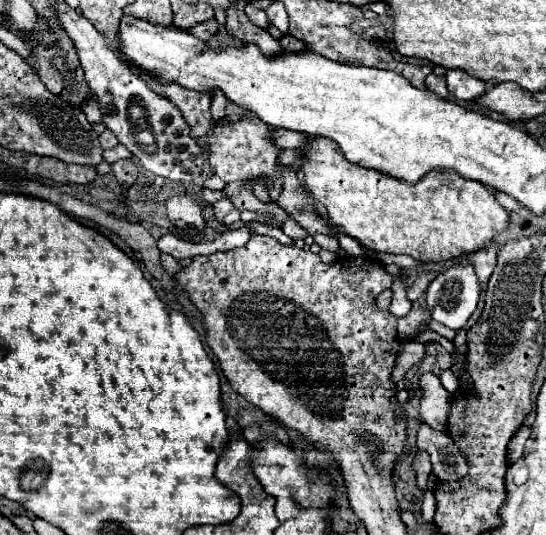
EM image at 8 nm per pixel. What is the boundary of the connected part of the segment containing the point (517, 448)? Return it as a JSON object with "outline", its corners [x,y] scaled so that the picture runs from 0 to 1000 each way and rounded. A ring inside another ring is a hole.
{"outline":[[[969,796],[951,800],[951,807],[936,819],[936,830],[932,830],[932,849],[929,849],[932,864],[943,864],[943,860],[954,852],[954,845],[958,845],[958,834],[962,834],[965,819],[969,819]]]}

